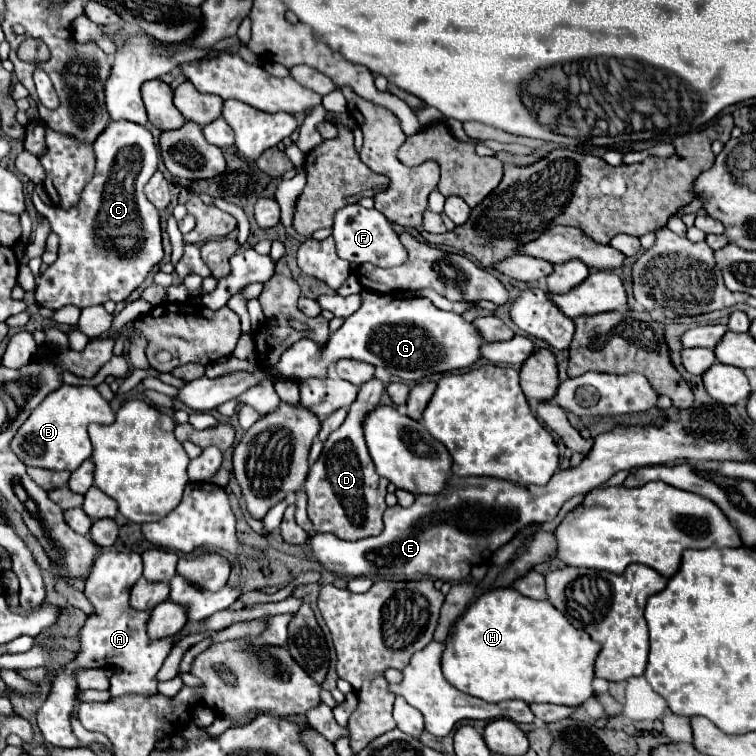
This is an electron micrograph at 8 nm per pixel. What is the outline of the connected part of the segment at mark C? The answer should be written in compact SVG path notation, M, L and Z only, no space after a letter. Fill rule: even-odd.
M109 120L107 128L105 128L105 130L97 136L97 140L95 140L95 158L97 158L95 176L93 176L93 180L87 184L87 188L83 190L81 202L79 202L75 208L71 208L71 210L61 210L61 208L57 208L57 206L45 206L36 192L33 191L32 193L31 199L33 204L35 204L35 209L39 210L39 212L49 220L51 230L59 236L59 258L37 278L37 290L35 290L35 302L37 302L37 306L45 306L45 308L55 308L55 310L59 310L59 308L63 308L65 304L73 304L73 306L79 306L79 308L87 308L87 306L103 304L103 302L107 302L107 300L121 302L121 300L129 298L135 288L141 286L141 282L143 282L145 276L151 272L151 268L153 268L155 264L159 264L159 260L163 258L159 212L157 212L157 208L155 208L155 206L145 198L145 194L143 194L143 186L145 186L147 180L157 172L157 162L159 162L159 160L157 160L157 148L155 148L155 142L153 142L151 132L149 132L145 126L139 126L139 124L135 124L135 122L127 122L127 120L115 122L115 120Z

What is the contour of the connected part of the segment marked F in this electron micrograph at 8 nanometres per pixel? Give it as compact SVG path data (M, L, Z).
M347 204L335 214L333 224L333 238L337 242L339 258L351 264L365 264L371 262L381 268L395 268L407 260L407 250L401 244L397 232L393 230L391 222L375 208L363 208L361 204Z

